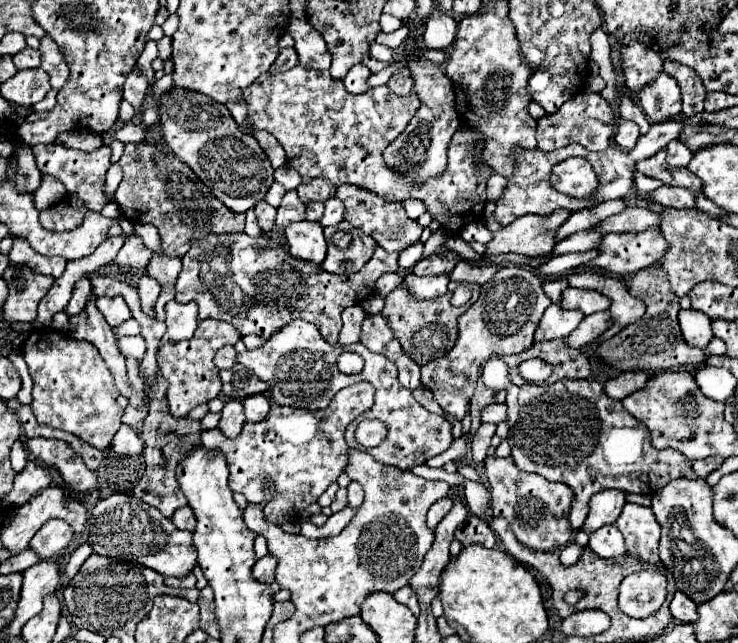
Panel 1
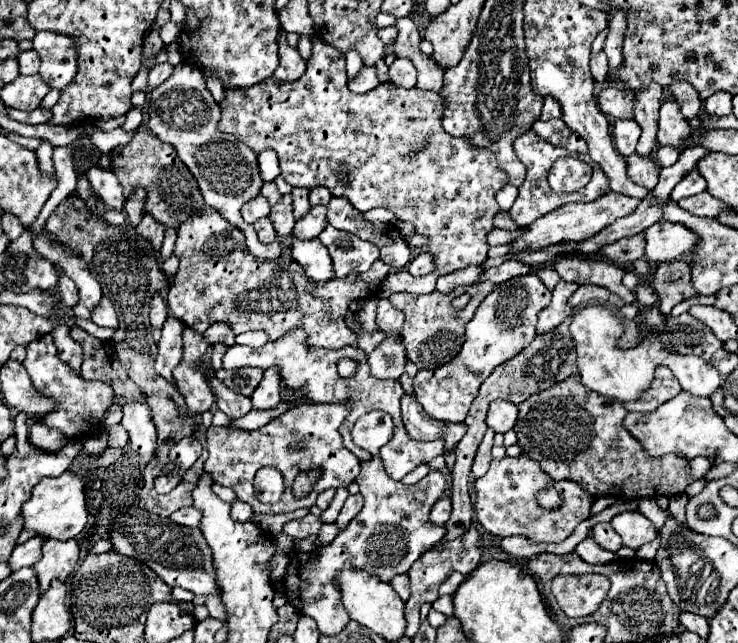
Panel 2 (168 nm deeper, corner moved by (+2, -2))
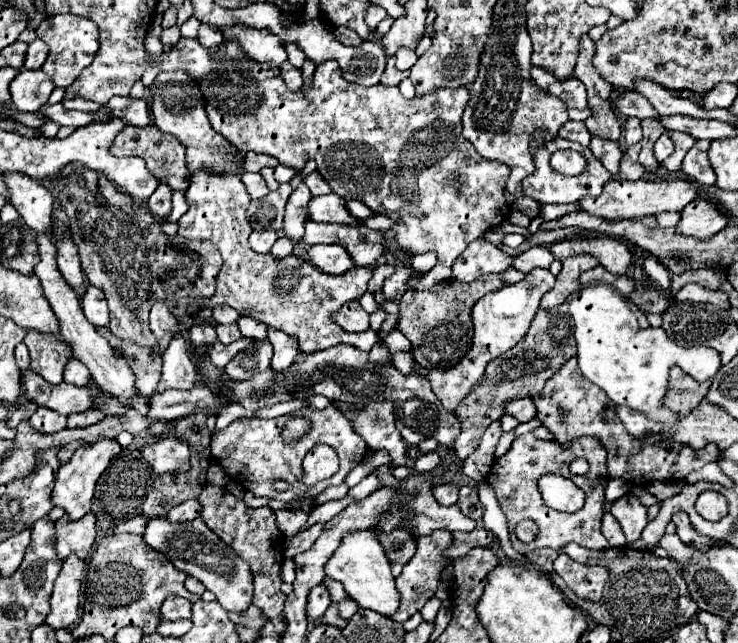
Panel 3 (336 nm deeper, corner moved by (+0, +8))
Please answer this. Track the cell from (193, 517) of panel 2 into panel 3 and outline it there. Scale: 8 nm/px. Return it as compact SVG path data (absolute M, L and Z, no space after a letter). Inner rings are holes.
M187 500L183 504L177 504L173 506L169 512L167 512L167 520L169 522L191 522L195 518L199 518L201 514L201 506L199 506L199 500Z

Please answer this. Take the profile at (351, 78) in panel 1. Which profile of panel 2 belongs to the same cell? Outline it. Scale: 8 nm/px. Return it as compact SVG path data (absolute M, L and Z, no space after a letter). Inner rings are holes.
M351 50L351 52L345 54L345 60L347 60L347 78L353 80L361 72L361 68L363 68L361 56L355 50Z

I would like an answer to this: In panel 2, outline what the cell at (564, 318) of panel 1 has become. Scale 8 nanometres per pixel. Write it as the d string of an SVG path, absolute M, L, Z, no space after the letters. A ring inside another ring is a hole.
M559 282L553 290L553 300L547 308L539 312L539 322L537 322L537 334L547 334L553 328L557 328L565 318L573 314L573 308L569 306L571 294L577 290L577 284L569 282Z

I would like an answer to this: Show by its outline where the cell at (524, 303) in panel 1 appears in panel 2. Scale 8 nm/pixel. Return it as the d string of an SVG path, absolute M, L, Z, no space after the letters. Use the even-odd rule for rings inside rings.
M535 272L495 286L495 290L477 308L473 320L467 324L467 340L461 352L449 364L443 364L435 370L419 370L413 378L413 388L423 410L441 422L463 422L481 382L491 374L491 370L503 364L503 360L517 356L537 336L537 314L549 306L549 302L551 292Z

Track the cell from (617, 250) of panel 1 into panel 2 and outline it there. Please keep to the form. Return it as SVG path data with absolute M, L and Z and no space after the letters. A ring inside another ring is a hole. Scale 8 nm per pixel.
M659 220L651 228L641 232L645 238L645 260L649 264L659 264L659 262L671 262L687 254L697 238L693 232L689 232L683 224L673 224Z

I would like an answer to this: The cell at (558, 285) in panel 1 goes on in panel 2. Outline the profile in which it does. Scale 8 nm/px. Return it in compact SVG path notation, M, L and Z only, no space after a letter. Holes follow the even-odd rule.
M543 268L543 270L539 270L537 274L541 276L541 282L543 282L549 290L553 290L553 288L557 286L557 282L561 280L553 268Z

